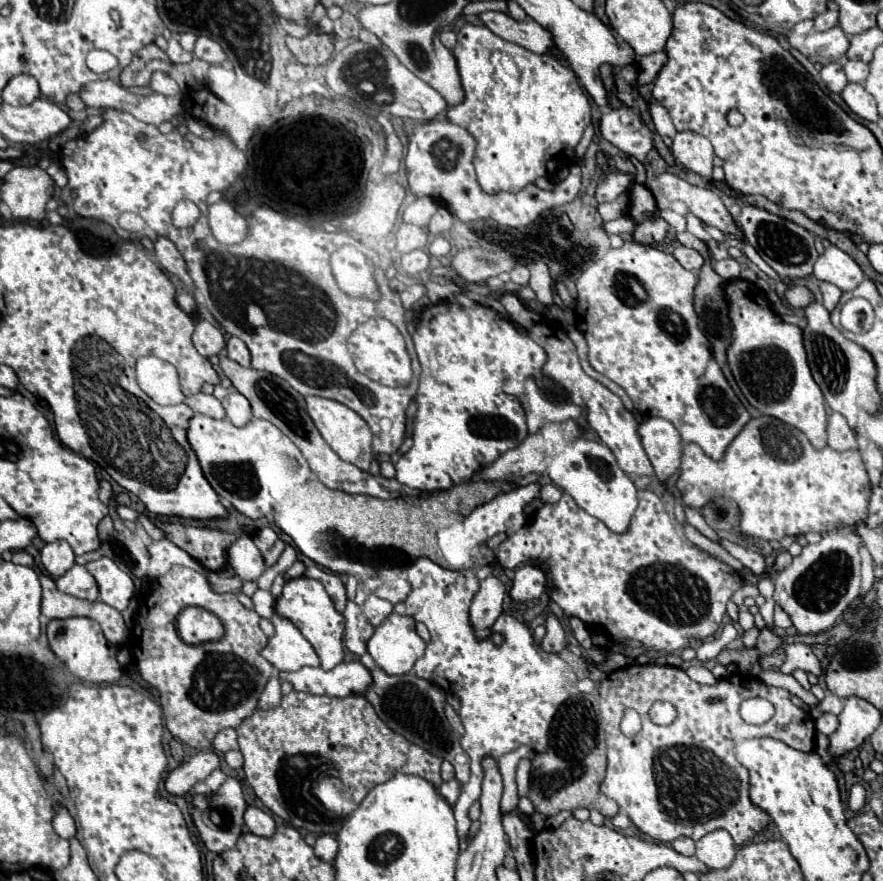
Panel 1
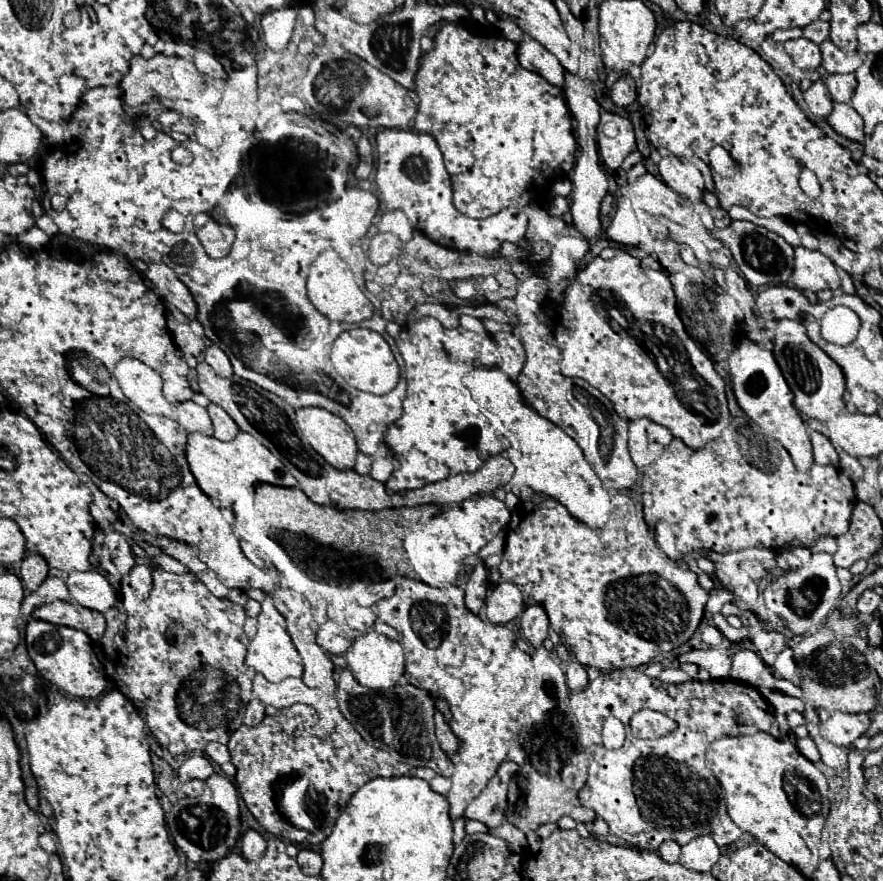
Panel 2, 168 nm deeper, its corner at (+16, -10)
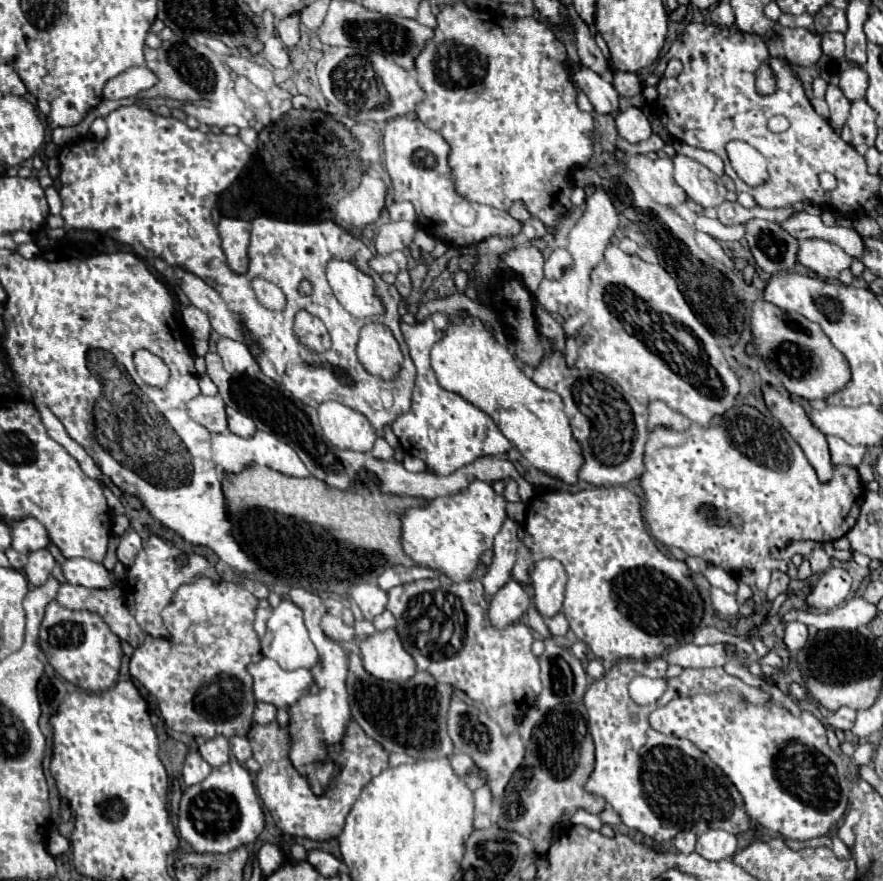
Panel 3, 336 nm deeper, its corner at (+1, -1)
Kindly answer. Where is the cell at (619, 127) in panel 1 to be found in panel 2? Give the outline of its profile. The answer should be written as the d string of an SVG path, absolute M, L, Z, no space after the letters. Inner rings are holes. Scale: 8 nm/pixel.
M602 111L602 119L598 125L598 151L602 161L610 169L620 169L624 157L636 149L634 127L630 119Z

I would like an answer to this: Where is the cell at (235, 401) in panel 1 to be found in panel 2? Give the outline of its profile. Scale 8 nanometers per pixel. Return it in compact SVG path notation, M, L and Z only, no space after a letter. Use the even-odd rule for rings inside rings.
M214 403L208 405L208 413L214 423L214 437L220 441L230 441L238 431L238 425L232 421L232 417L222 407L218 407Z

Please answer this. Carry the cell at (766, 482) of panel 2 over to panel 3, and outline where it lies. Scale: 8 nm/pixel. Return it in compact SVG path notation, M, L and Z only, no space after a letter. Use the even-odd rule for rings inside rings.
M735 406L727 414L723 414L719 418L713 418L711 426L707 430L703 426L699 426L699 424L691 424L685 432L659 428L659 430L649 434L649 440L647 440L647 446L645 446L645 474L641 476L641 486L643 486L645 498L647 498L647 502L645 502L645 520L647 520L651 536L657 542L661 542L663 546L681 548L689 556L699 556L699 558L703 558L703 560L707 560L707 562L711 562L715 566L721 566L721 568L725 568L729 572L739 572L741 568L751 568L753 562L757 560L757 556L765 556L771 546L785 548L789 542L795 542L795 540L833 542L833 540L845 536L855 526L855 522L859 518L861 504L863 504L865 486L863 486L863 482L859 478L857 468L853 468L853 466L839 464L839 466L833 466L833 472L835 474L833 474L831 482L821 482L815 468L809 464L803 450L799 448L799 444L791 438L791 434L783 426L773 422L773 418L763 416L753 406Z

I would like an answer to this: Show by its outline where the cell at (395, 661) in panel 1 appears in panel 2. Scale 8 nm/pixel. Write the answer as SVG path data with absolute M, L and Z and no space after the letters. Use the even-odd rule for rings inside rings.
M370 629L354 639L346 651L348 669L370 689L390 689L404 675L402 645Z

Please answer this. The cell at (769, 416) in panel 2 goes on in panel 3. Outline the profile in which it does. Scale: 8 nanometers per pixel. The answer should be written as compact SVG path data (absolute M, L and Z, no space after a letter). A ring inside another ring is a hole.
M771 384L763 386L763 400L765 400L769 412L783 424L783 428L801 446L807 460L817 470L819 478L823 482L829 482L831 474L833 474L833 462L831 462L831 456L829 456L827 438L811 422L805 408L801 404L795 404L793 400L789 400L787 392L781 392Z

